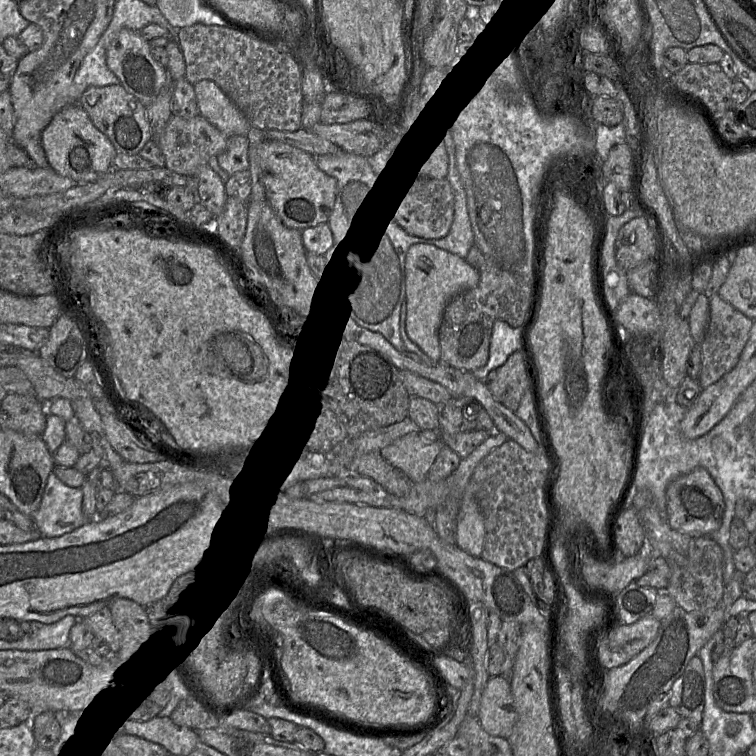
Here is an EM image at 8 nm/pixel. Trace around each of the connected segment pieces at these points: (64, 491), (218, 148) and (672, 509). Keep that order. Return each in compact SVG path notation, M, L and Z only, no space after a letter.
M51 472L43 492L40 506L32 520L42 537L54 538L87 524L90 519L82 511L81 488L62 483Z
M200 114L191 118L172 115L163 132L156 140L157 145L165 156L165 166L176 173L194 176L198 167L208 164L211 156L217 156L227 145L227 136L220 132Z
M703 467L674 479L666 489L666 513L670 527L692 538L710 537L722 522L725 502L721 489Z

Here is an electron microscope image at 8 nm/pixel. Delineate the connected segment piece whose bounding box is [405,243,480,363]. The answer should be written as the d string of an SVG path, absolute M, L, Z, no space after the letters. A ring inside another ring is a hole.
M417 243L405 259L406 331L408 337L433 362L440 362L439 331L448 303L458 294L476 287L479 271L465 259L431 244Z

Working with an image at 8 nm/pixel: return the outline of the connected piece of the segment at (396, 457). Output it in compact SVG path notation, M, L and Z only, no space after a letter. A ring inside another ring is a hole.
M419 433L407 434L380 451L381 456L393 467L401 470L413 483L426 480L428 472L445 443L440 438L432 444L424 444Z

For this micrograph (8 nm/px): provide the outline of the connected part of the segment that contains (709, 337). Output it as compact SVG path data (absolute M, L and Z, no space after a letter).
M718 294L710 298L708 325L705 338L700 344L702 366L698 383L702 389L720 380L737 365L740 355L749 339L753 323L754 320L732 307Z

